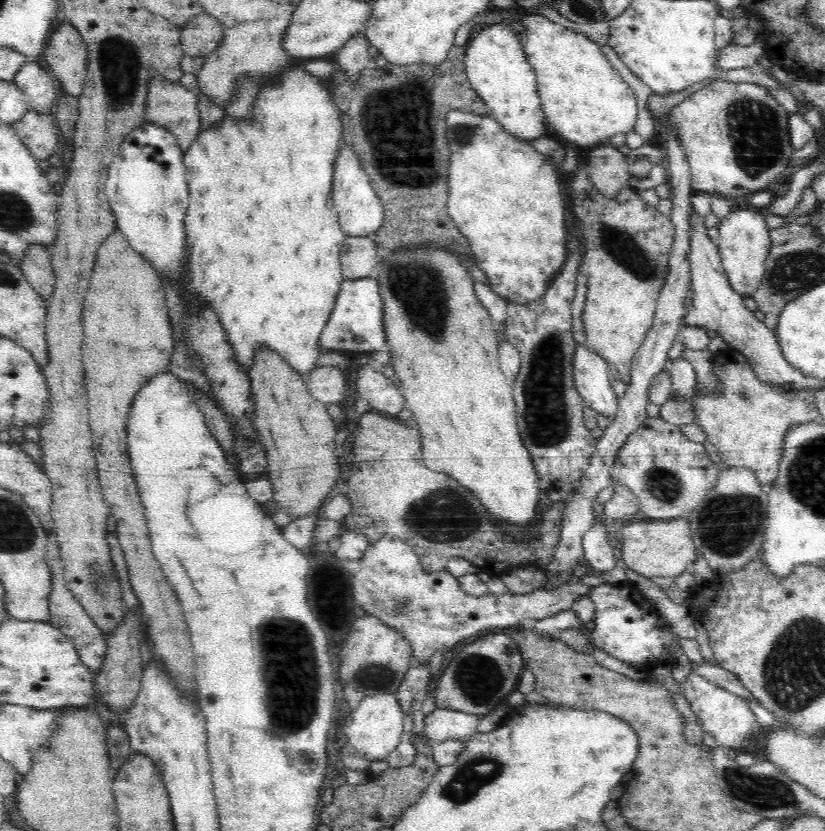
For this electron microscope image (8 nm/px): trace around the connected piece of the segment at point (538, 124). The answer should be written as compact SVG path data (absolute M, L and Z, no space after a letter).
M502 23L486 25L473 32L467 47L463 60L467 79L496 121L518 139L529 142L546 136L548 123L537 91L536 73L527 62L520 35Z

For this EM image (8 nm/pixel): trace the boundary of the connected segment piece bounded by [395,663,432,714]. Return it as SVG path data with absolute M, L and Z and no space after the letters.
M430 663L413 664L408 670L404 681L395 693L404 714L412 712L411 706L414 699L421 697L424 688L428 685L431 678Z

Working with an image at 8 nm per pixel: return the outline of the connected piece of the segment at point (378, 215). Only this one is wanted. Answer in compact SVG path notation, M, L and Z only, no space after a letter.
M342 146L335 156L332 179L332 202L342 231L350 236L374 235L383 225L383 204L372 188L370 177L366 175L354 149Z

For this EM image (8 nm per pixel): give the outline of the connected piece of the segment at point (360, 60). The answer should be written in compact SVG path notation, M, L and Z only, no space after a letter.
M363 34L352 36L343 48L336 52L336 60L334 66L337 69L343 70L347 76L348 84L356 82L360 72L366 69L369 63L369 48L370 43Z

